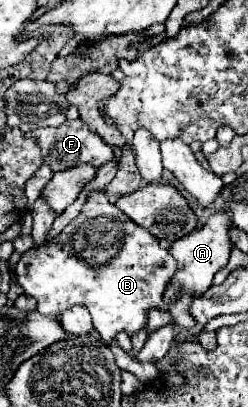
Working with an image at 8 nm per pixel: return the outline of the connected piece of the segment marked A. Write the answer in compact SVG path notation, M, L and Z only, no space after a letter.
M227 213L211 215L209 221L203 225L201 231L193 231L193 233L177 239L177 241L171 245L169 251L171 251L173 257L177 259L177 271L175 271L175 275L171 277L169 285L167 285L167 291L165 291L165 297L163 297L165 305L163 305L161 309L155 307L155 309L151 309L151 311L147 313L147 325L145 325L145 329L147 329L149 333L153 333L155 329L161 329L161 327L165 327L165 325L173 325L173 323L175 323L169 309L171 309L177 301L181 301L181 299L187 297L187 295L189 295L191 299L195 299L195 297L203 295L203 293L211 287L213 275L215 275L221 267L225 267L227 261L229 261L229 253L231 253L231 241L229 241L229 235L227 235L229 225L231 225L231 221L229 221L229 215L227 215Z

